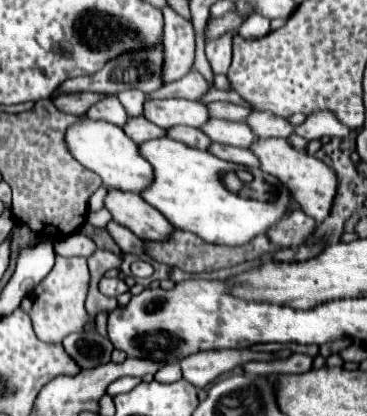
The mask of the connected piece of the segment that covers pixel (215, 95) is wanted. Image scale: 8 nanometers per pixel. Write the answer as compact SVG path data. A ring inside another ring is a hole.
M211 87L211 89L207 89L207 93L205 95L201 95L201 101L205 103L205 105L209 105L209 103L213 103L213 101L229 101L229 103L241 103L241 105L245 105L239 97L237 97L237 93L233 93L233 91L219 91L219 89L215 89L215 87Z

